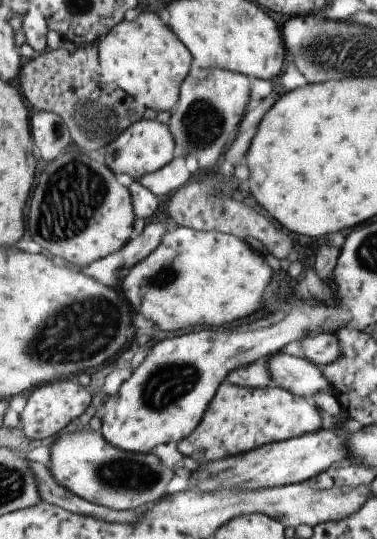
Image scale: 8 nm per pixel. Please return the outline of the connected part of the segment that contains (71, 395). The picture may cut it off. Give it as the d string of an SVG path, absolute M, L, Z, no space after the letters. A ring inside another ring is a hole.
M60 379L53 383L40 386L28 398L24 410L21 412L21 424L23 431L29 439L52 438L60 430L64 430L72 420L80 418L92 404L92 394L88 392L88 386L82 386L74 380Z

